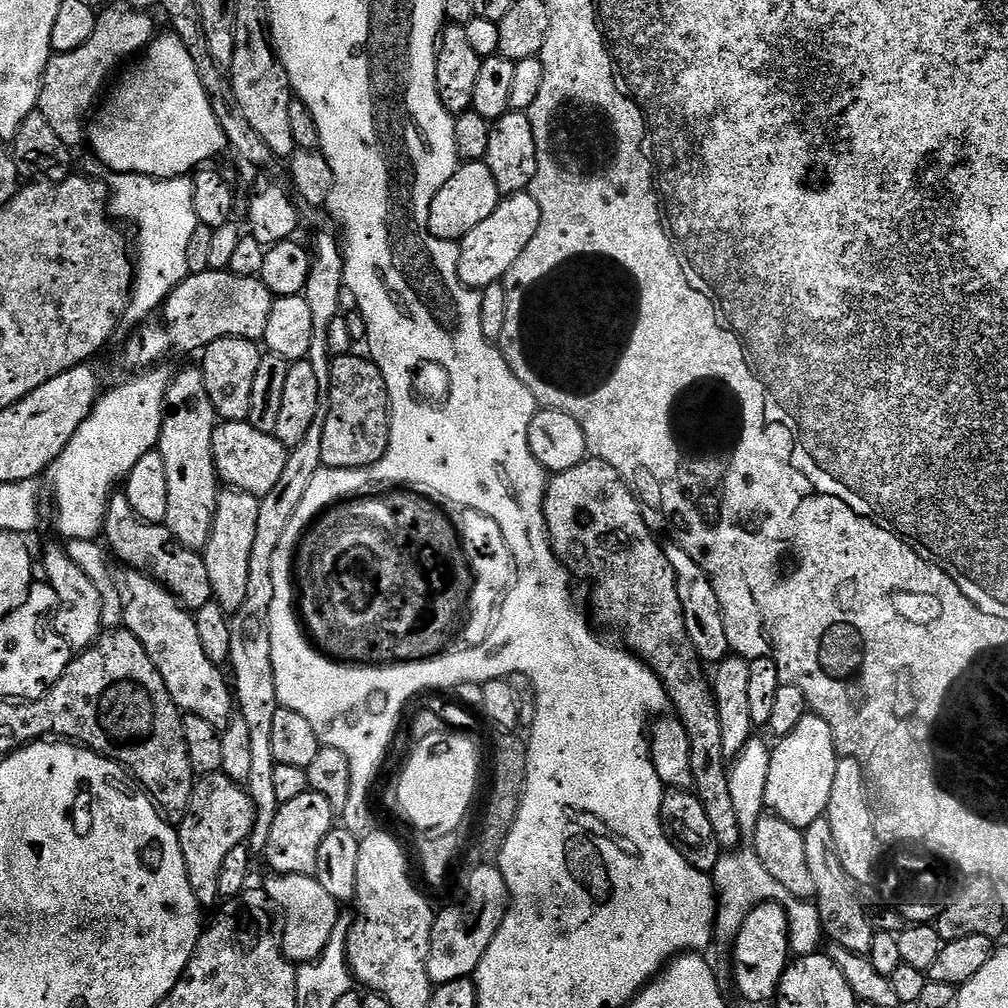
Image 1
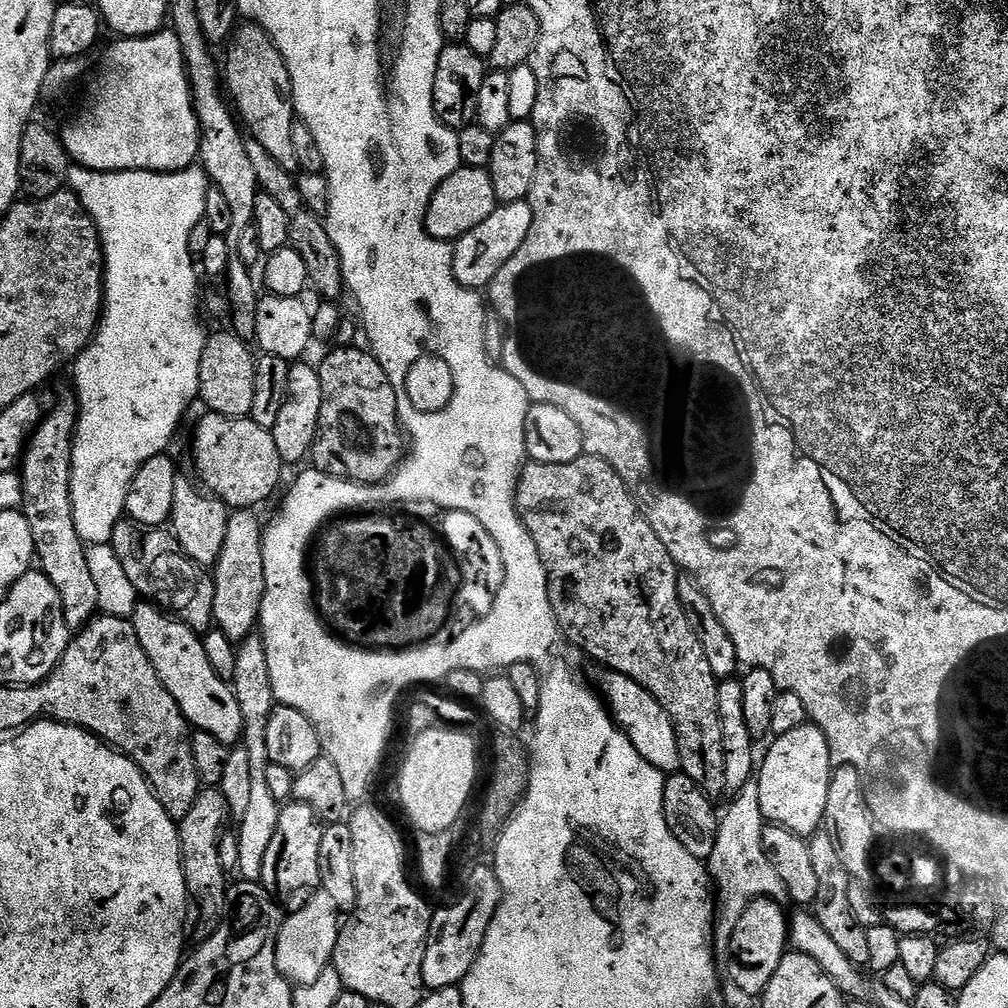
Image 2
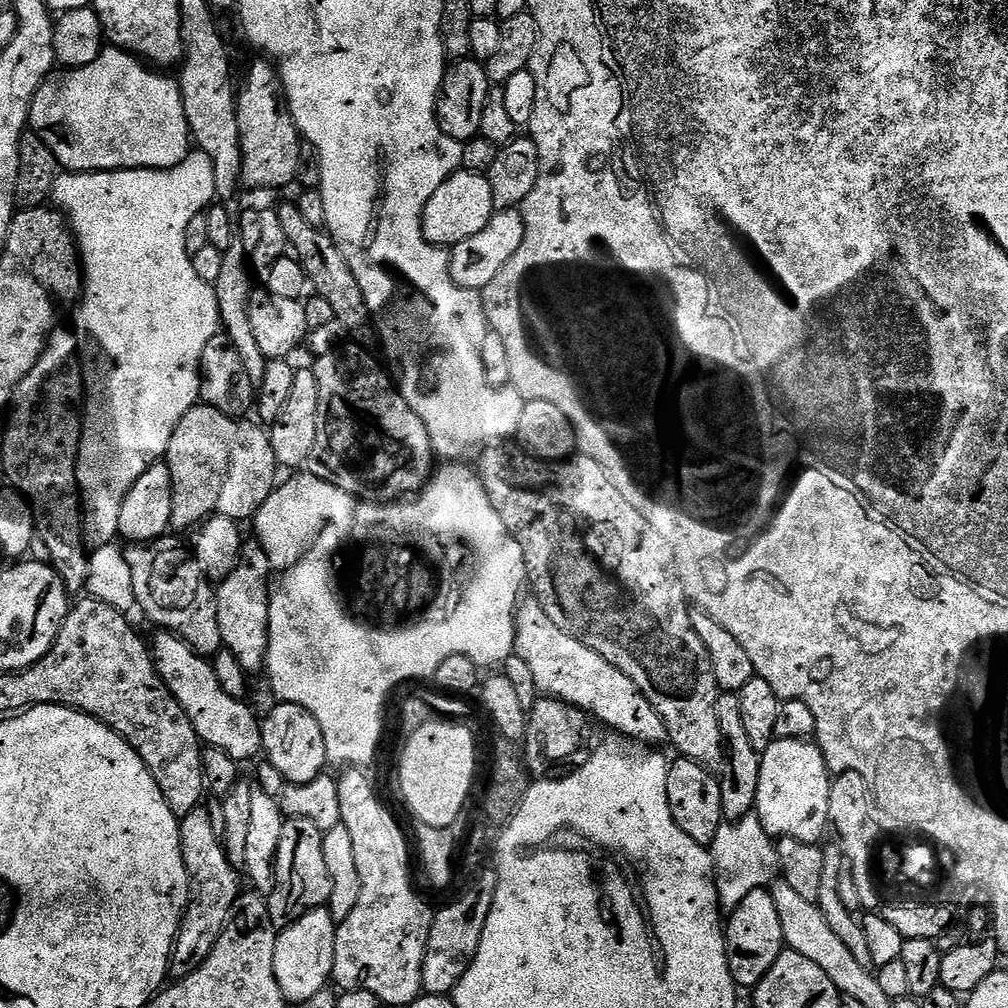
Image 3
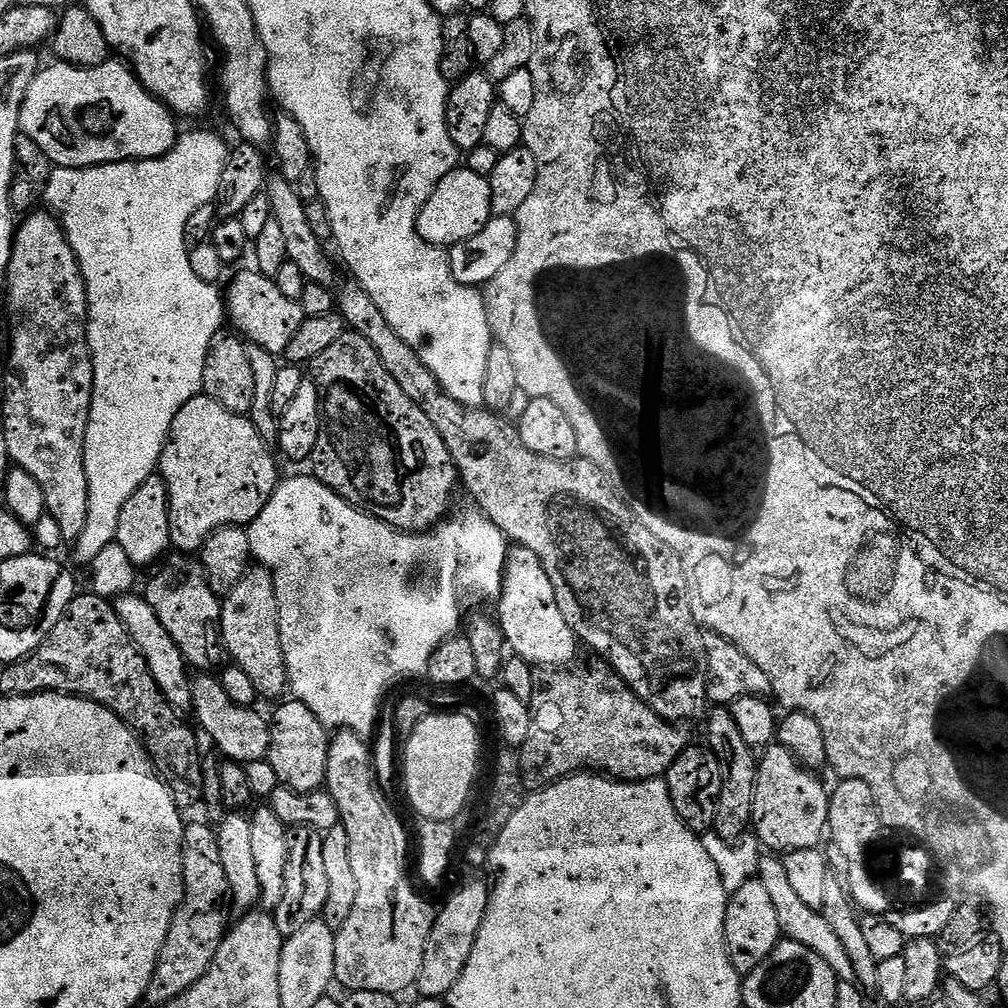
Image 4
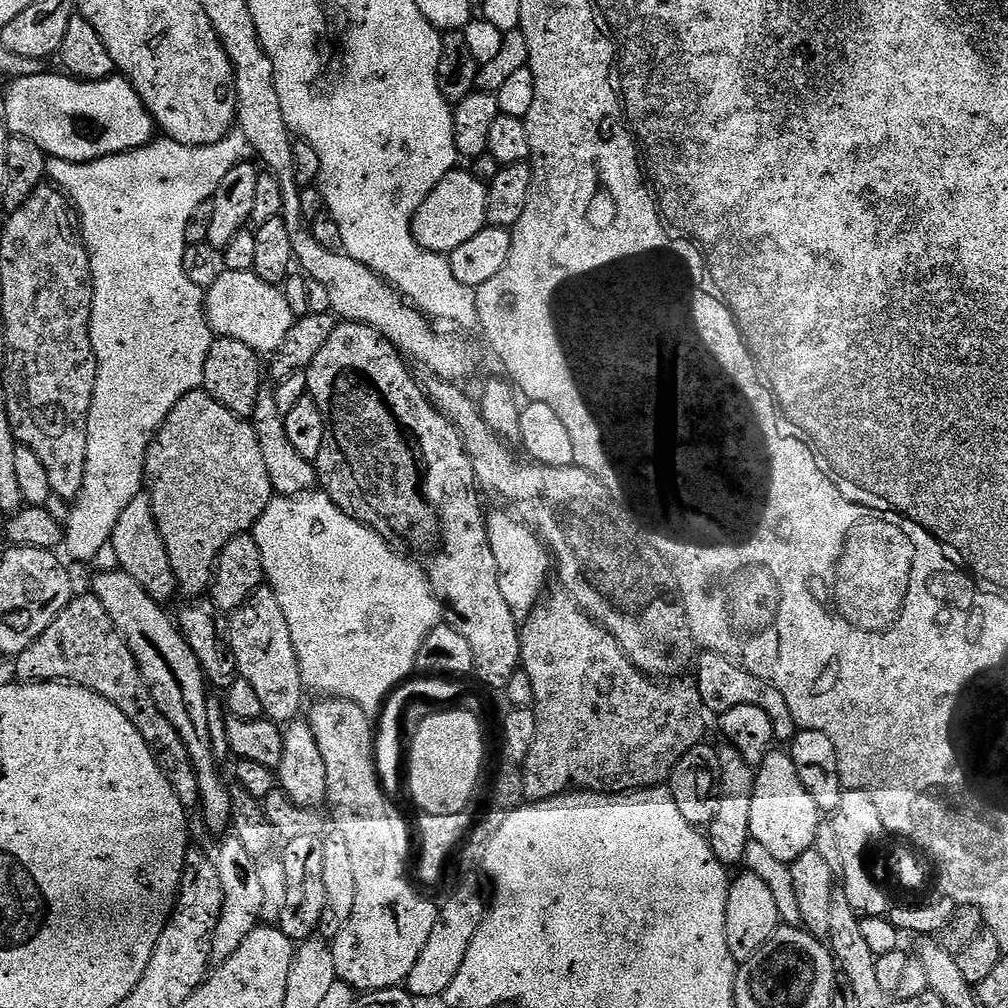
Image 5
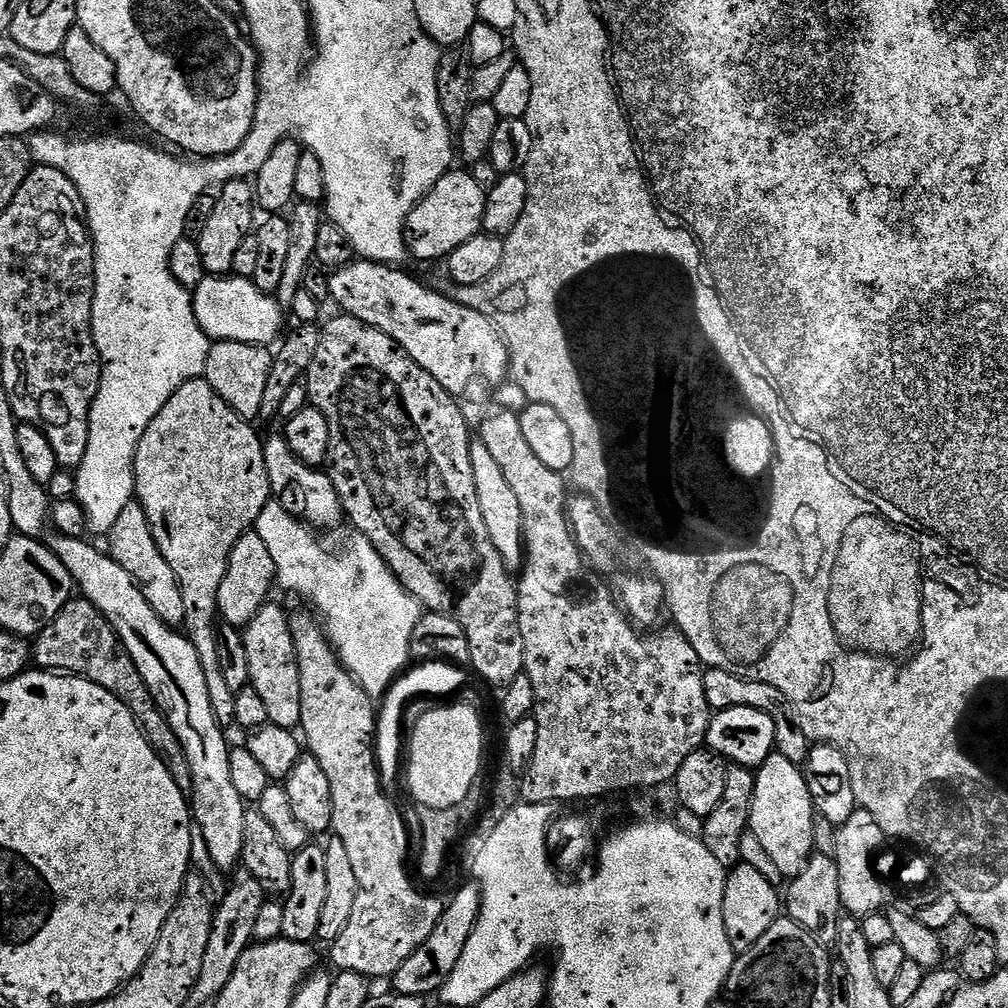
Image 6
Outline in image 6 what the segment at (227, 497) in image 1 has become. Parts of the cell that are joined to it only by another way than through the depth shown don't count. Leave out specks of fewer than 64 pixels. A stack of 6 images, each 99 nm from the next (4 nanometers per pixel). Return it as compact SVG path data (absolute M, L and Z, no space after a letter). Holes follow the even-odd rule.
M266 603L243 628L242 635L246 662L250 666L250 687L258 690L258 695L262 697L268 723L279 728L299 729L302 718L302 682L298 678L298 654L289 613L284 613L280 604Z

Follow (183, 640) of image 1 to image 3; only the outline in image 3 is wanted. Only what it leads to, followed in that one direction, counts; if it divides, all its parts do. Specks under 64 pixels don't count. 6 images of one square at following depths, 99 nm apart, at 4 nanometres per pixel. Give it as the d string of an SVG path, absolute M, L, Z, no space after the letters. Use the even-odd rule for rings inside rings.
M163 630L155 634L157 636L150 640L152 660L174 698L178 698L182 710L186 710L186 718L190 718L201 745L226 750L226 754L230 754L230 758L237 762L252 759L255 761L264 747L260 733L262 724L258 716L256 720L255 714L247 708L249 705L245 701L230 698L230 694L222 690L218 683L218 674L214 674L211 663L184 643L179 636Z

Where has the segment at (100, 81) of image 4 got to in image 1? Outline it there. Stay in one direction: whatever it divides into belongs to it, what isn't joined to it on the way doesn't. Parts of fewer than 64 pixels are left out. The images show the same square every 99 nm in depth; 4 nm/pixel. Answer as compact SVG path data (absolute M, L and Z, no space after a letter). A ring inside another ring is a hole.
M165 30L165 32L161 31L156 39L144 49L142 55L131 67L132 66L133 68L130 69L129 72L121 71L119 73L119 76L121 75L120 81L118 81L116 85L114 85L115 83L111 85L111 88L113 88L112 93L110 93L111 88L107 93L107 96L109 95L108 101L106 101L106 96L106 99L99 105L98 111L91 117L90 123L86 128L87 147L92 147L93 154L109 168L107 171L112 174L118 172L133 172L139 176L153 176L156 180L173 180L176 176L187 177L189 174L195 173L201 166L215 161L212 159L214 159L220 151L225 151L226 148L226 141L222 134L222 126L218 126L218 118L214 118L214 110L210 110L210 98L206 98L206 90L202 86L202 81L198 78L198 70L190 58L190 50L186 50L182 38L178 38L175 32L171 30Z

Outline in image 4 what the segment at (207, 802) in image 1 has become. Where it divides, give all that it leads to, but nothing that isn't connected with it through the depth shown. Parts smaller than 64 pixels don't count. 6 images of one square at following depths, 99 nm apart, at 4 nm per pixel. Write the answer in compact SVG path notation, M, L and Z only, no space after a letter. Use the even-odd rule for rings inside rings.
M189 823L184 830L184 900L172 920L170 934L166 934L154 978L150 978L150 986L144 995L147 1003L156 1006L163 1006L186 994L186 990L190 990L190 986L194 986L194 982L198 982L198 978L210 970L210 962L214 962L214 954L218 954L218 946L222 946L230 927L230 897L226 870L222 870L222 850L218 850L216 828L211 823L203 823Z

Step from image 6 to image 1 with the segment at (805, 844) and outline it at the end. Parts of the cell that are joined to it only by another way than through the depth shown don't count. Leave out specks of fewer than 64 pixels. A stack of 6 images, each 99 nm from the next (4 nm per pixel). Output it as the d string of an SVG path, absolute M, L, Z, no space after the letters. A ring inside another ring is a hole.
M809 714L794 726L794 730L790 730L790 734L779 737L777 744L780 745L771 749L764 802L775 815L790 822L790 826L803 830L828 811L838 759L834 734L821 716Z

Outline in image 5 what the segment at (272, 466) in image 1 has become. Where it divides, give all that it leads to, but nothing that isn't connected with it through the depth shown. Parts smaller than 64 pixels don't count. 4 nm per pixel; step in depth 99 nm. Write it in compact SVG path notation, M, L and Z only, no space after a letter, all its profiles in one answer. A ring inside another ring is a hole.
M203 390L186 394L176 403L174 410L170 410L150 442L144 463L144 479L170 566L176 575L179 595L184 595L184 598L203 597L212 587L216 560L226 542L235 536L251 533L274 498L272 479L270 474L266 474L262 449L258 447L251 423L226 410L226 406L210 398Z

